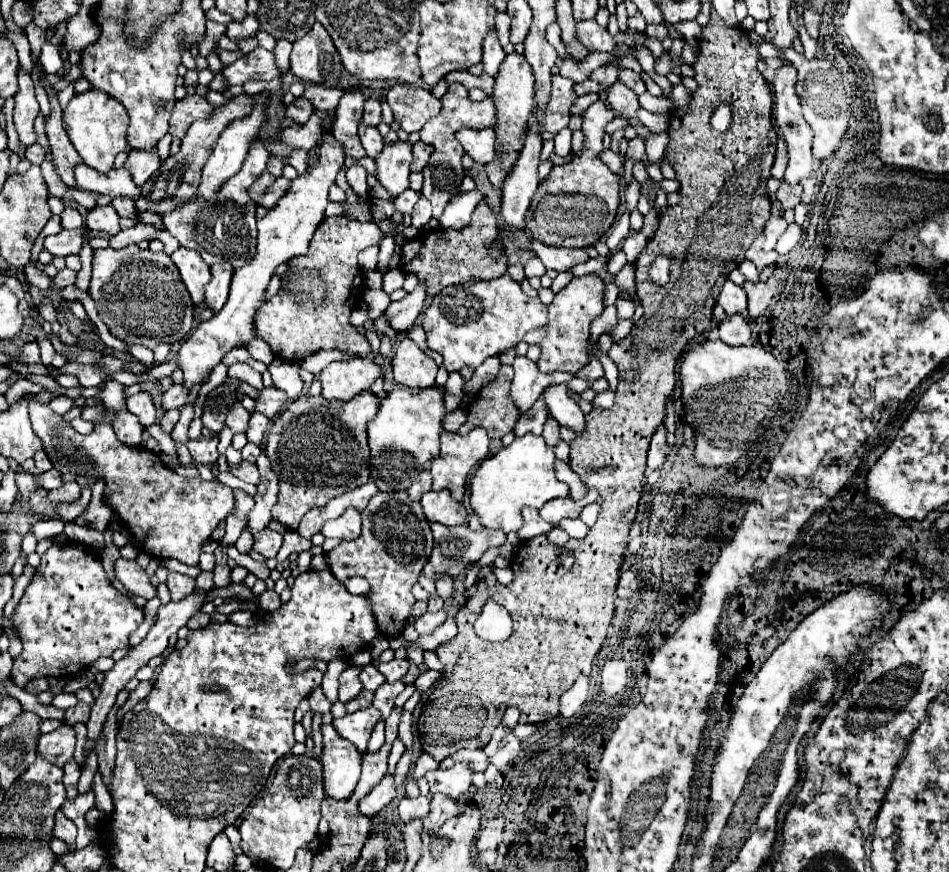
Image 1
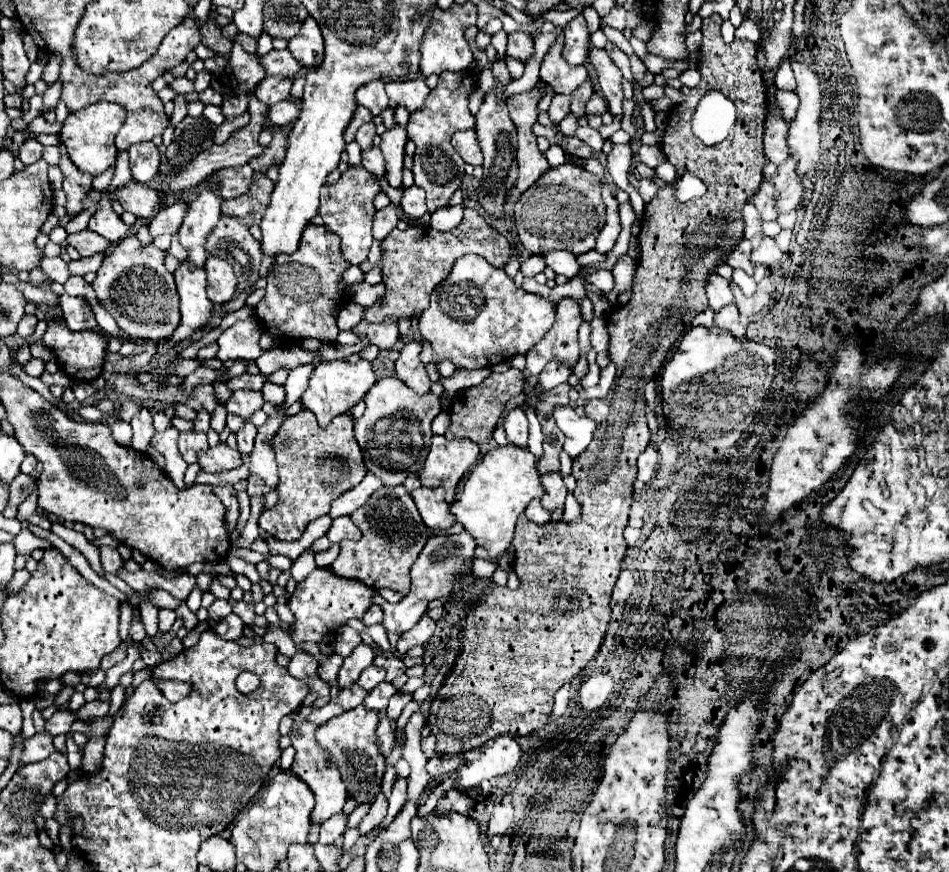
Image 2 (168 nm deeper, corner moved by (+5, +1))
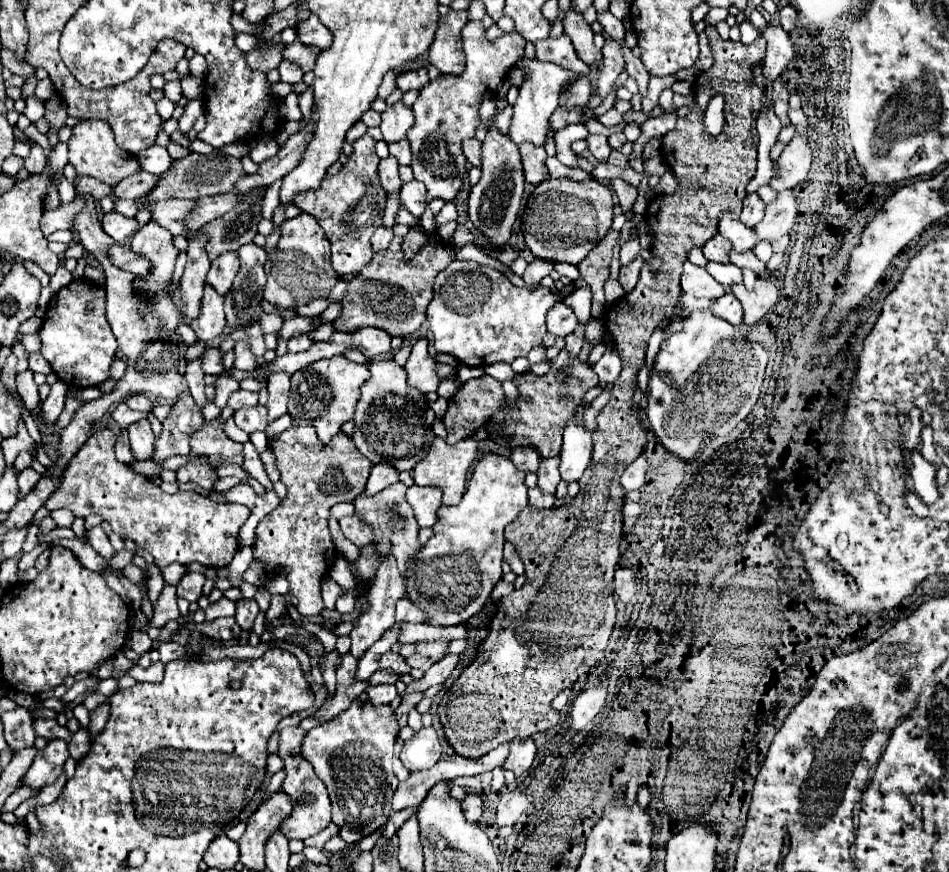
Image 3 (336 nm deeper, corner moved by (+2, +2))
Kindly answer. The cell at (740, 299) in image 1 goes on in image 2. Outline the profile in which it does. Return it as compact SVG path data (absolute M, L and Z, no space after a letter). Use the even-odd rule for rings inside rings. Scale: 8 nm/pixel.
M716 273L712 277L706 277L706 295L708 295L708 303L714 311L718 311L724 305L730 305L734 301L732 291L728 287L728 279L724 279Z

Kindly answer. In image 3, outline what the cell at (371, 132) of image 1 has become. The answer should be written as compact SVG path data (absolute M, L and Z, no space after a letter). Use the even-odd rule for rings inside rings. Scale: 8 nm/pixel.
M389 156L389 158L383 158L379 162L379 180L381 180L381 186L387 190L387 192L399 192L401 190L401 178L399 178L399 172L397 172L397 158Z

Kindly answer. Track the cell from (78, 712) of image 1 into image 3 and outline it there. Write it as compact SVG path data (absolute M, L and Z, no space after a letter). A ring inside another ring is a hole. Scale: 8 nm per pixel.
M37 718L33 726L35 726L37 736L45 736L45 738L49 738L49 740L53 740L53 738L63 738L65 742L71 740L71 732L69 732L69 728L67 728L67 726L59 726L57 720Z

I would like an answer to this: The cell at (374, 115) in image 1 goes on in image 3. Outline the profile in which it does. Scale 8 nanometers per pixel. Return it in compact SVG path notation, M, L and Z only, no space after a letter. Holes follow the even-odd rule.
M369 134L361 136L353 144L353 154L337 176L325 176L317 192L305 192L303 196L297 196L297 200L293 200L295 206L315 216L319 226L325 230L331 242L331 266L339 276L359 272L365 264L369 264L373 256L371 236L383 220L387 192L385 188L381 188L377 176L379 156L375 154L373 144L375 140Z

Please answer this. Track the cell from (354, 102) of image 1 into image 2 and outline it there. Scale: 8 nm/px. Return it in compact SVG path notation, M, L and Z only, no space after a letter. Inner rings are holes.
M358 107L356 113L354 113L352 123L348 125L348 129L346 129L346 133L344 133L344 139L346 139L348 143L354 141L354 135L356 135L356 131L360 129L360 125L366 123L366 121L372 121L372 119L374 119L374 117L372 117L372 113L370 113L366 107Z

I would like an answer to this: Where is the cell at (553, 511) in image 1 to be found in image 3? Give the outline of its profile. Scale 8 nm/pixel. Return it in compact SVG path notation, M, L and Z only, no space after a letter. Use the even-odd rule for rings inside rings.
M553 458L553 460L541 460L539 464L539 470L537 470L537 476L539 476L539 488L543 490L543 494L555 494L555 488L557 484L561 482L561 474L559 474L559 458Z

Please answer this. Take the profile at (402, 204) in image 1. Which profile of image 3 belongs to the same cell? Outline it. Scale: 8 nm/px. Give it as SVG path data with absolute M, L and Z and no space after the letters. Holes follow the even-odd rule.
M383 224L377 226L377 232L373 234L373 240L371 240L373 250L385 250L385 248L389 246L391 238L393 238L393 230L391 230L391 228L387 228L387 226L383 226Z

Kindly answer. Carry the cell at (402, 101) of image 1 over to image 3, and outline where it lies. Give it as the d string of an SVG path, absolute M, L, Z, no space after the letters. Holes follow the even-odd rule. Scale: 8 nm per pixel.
M425 68L411 70L411 72L405 72L405 74L399 74L397 76L397 88L401 92L409 92L409 90L421 92L427 84L429 84L429 76L427 76L427 70Z

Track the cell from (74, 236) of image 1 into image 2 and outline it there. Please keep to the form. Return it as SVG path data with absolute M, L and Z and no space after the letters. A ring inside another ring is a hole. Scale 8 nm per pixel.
M84 229L84 231L68 235L66 243L72 245L72 247L76 247L78 253L80 253L80 257L92 257L96 253L100 253L100 255L106 257L112 251L112 243L106 241L104 237L100 237L98 233L90 231L90 229Z

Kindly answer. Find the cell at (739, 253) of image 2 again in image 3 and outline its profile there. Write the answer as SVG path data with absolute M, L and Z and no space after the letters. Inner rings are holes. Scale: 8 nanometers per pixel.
M717 234L717 236L713 236L713 238L705 244L703 254L705 254L711 262L727 264L727 262L729 262L729 252L731 252L731 250L733 250L733 246L731 246L721 234Z

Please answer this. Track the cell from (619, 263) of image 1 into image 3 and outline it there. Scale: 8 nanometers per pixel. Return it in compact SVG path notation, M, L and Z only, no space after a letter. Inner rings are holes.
M453 260L435 280L433 286L435 294L433 300L427 306L427 324L433 334L435 350L443 354L451 354L455 360L467 364L467 366L489 366L495 362L513 362L519 356L527 356L531 348L539 346L545 336L545 316L547 312L557 304L563 302L567 296L575 292L575 282L567 284L565 290L527 290L513 286L505 274L501 274L495 268L481 266L477 262L467 260Z

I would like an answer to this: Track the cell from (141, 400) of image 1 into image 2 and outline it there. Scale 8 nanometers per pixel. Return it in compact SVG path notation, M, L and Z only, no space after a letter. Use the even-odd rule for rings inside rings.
M142 409L136 417L132 417L130 421L132 425L132 441L130 447L138 449L140 453L146 451L152 435L154 435L154 427L152 427L152 413L148 409Z

